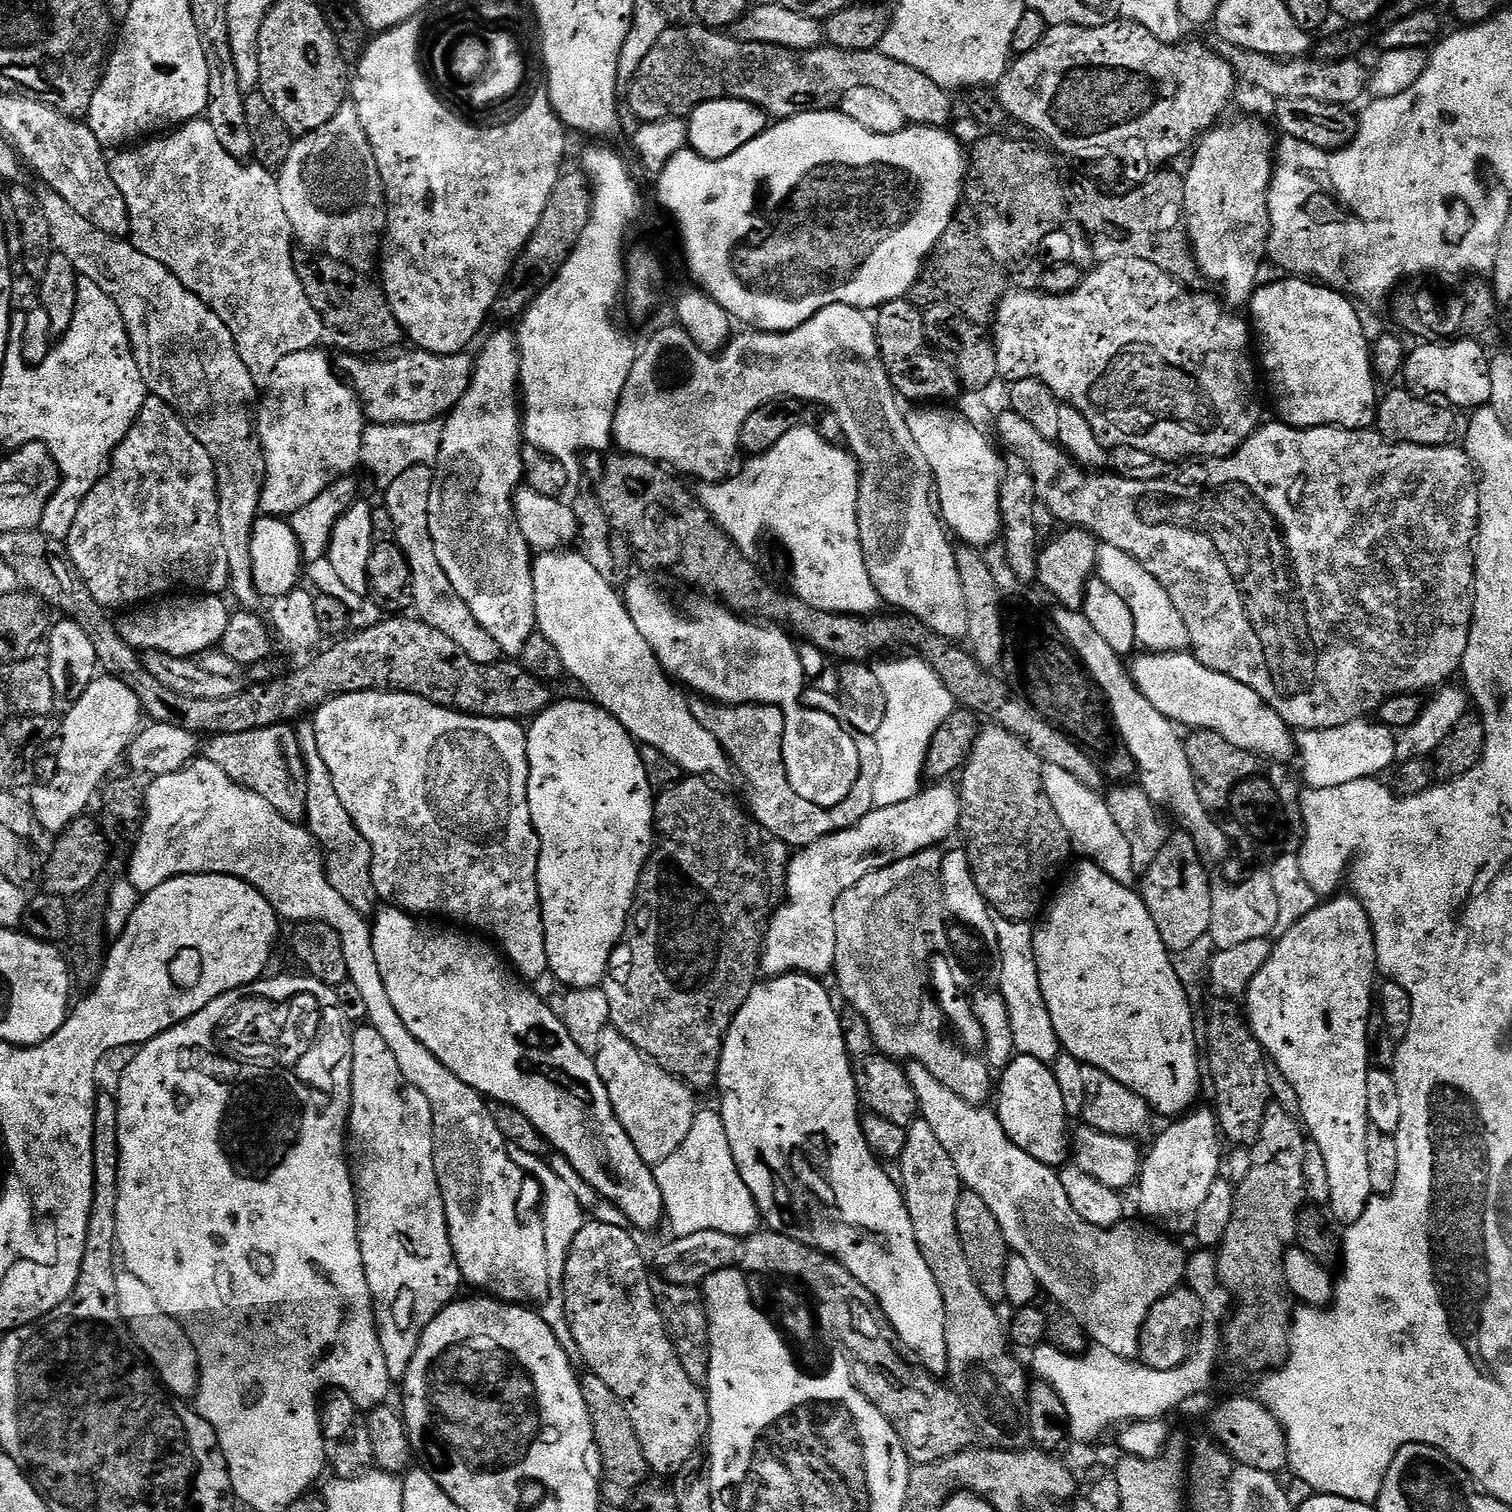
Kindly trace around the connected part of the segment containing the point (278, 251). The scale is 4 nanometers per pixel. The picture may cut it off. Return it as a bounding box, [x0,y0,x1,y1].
[110,118,326,386]

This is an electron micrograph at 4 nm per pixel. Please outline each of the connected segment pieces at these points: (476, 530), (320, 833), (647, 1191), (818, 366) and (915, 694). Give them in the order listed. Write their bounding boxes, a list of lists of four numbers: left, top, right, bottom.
[[428,332,537,658],[295,722,378,913],[371,906,666,1232],[612,304,968,638],[870,654,956,808]]

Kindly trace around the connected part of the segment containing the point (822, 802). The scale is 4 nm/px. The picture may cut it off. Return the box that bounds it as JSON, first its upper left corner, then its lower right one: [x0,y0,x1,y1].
[783,701,862,808]

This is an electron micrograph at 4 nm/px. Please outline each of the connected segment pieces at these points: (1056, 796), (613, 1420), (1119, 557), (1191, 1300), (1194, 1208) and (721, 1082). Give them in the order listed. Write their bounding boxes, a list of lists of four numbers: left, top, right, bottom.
[[1042,764,1138,885],[580,1374,650,1500],[1098,547,1189,652],[1139,1286,1204,1370],[1140,1109,1222,1236],[716,974,948,1378]]

